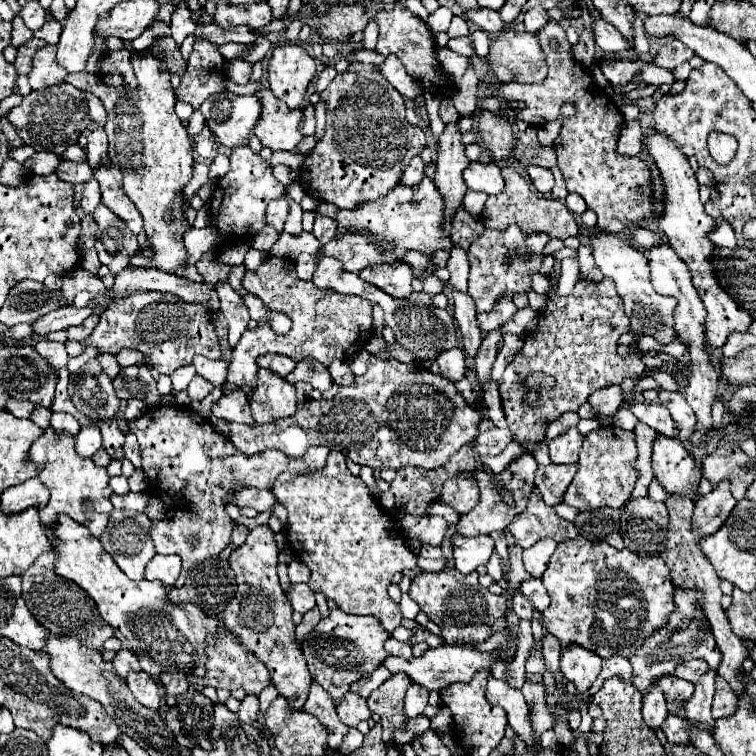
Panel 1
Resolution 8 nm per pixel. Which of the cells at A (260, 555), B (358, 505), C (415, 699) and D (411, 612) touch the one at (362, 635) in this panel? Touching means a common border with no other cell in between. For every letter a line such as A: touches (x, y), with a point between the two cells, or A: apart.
A: touches (306, 662)
B: touches (366, 615)
C: apart
D: apart

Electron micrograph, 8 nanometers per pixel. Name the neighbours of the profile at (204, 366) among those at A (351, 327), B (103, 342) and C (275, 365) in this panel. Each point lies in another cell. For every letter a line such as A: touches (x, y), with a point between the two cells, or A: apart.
A: touches (226, 376)
B: touches (204, 356)
C: apart

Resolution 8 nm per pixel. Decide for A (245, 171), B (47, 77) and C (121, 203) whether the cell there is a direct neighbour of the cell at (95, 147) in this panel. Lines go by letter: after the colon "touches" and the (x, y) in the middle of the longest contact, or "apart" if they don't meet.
A: apart
B: apart
C: touches (100, 165)

